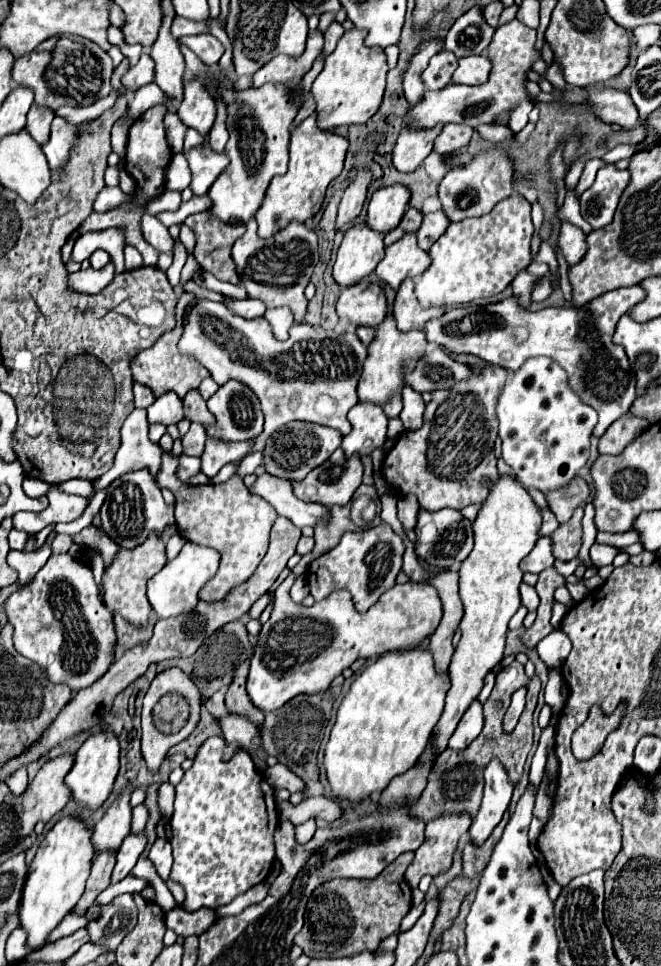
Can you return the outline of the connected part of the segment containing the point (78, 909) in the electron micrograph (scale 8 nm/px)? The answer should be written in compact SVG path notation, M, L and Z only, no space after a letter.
M106 851L104 855L98 855L92 863L92 873L86 881L86 891L82 895L82 899L78 901L78 905L72 909L72 915L84 915L88 911L88 907L96 901L96 897L110 885L110 873L112 873L112 863L116 863L114 853Z

